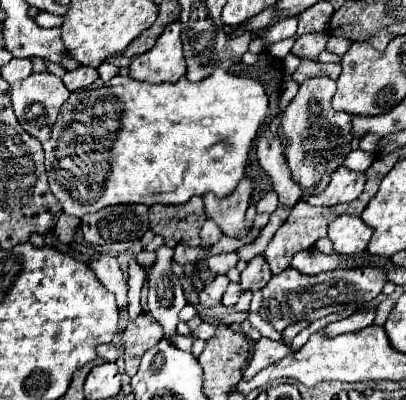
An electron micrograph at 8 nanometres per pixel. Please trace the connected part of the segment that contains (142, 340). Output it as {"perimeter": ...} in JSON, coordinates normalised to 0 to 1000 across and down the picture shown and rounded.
{"perimeter":[[[347,783],[333,803],[318,803],[318,813],[298,828],[293,863],[303,873],[303,903],[308,903],[308,933],[328,943],[337,933],[347,888],[372,873],[397,848],[397,823],[382,818],[382,798],[367,783]]]}

